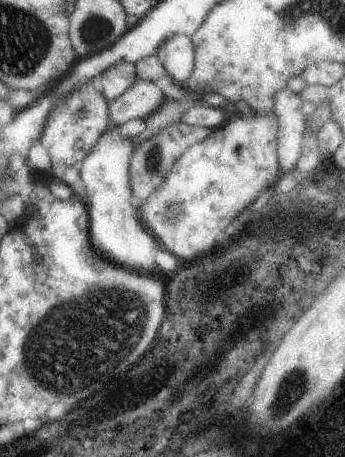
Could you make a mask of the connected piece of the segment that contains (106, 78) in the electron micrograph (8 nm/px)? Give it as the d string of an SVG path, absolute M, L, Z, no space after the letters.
M119 61L105 68L105 71L97 74L97 77L93 77L91 85L108 102L111 98L121 95L135 81L135 65Z

